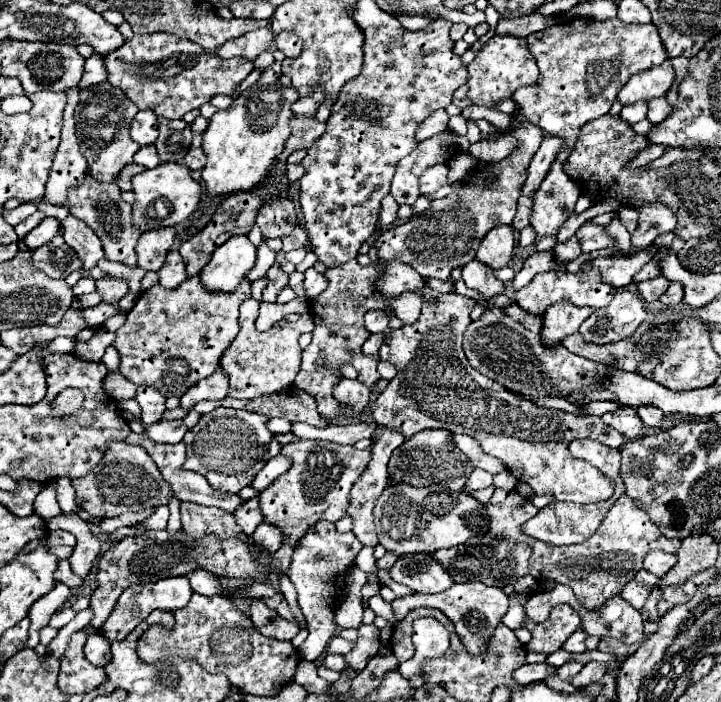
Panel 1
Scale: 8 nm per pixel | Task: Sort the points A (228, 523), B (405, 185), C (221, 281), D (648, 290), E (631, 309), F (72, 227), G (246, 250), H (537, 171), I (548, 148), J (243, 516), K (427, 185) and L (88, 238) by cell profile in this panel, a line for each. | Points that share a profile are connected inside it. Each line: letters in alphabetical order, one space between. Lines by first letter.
A
B
C G
D
E
F L
H I
J
K

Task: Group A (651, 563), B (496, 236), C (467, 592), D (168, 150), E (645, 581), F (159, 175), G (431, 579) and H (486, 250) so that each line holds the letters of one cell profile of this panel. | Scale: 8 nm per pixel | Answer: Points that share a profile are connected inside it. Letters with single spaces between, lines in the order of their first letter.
A
B H
C
D
E
F
G

